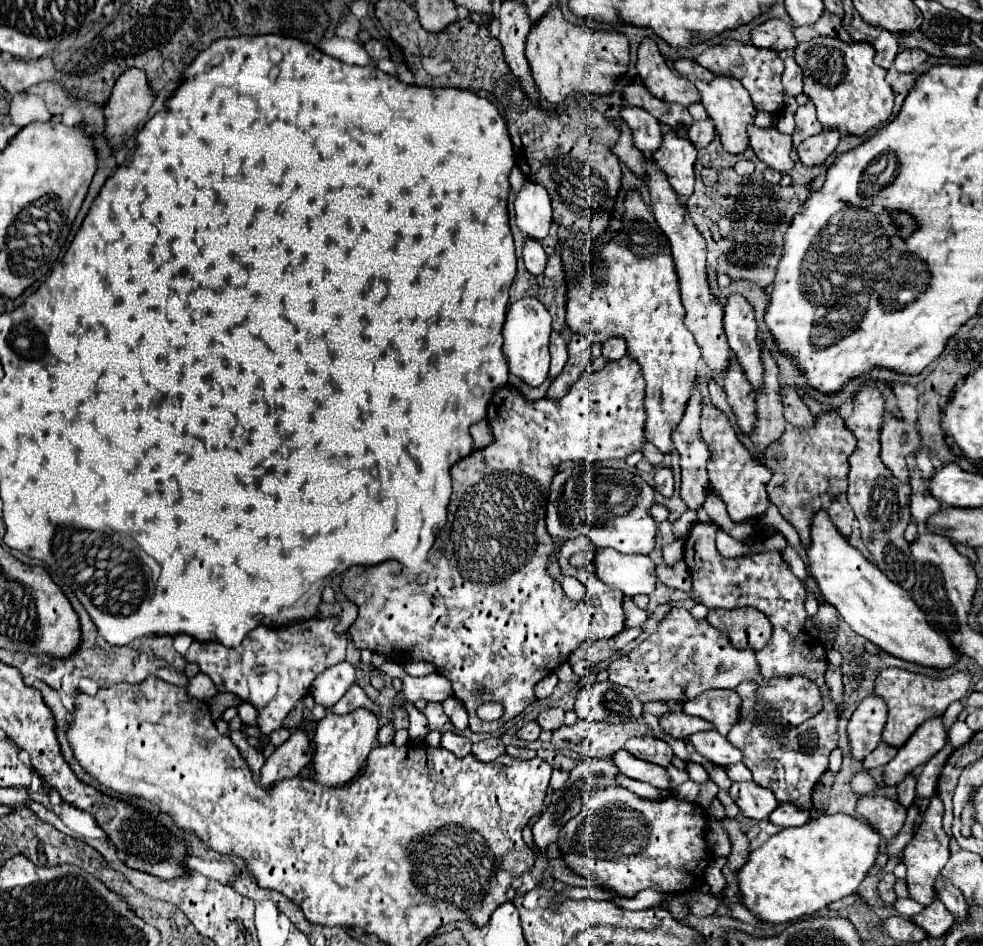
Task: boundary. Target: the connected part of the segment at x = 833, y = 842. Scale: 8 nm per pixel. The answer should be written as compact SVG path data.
M847 813L821 815L813 821L807 821L801 827L783 829L759 849L751 851L749 861L739 871L739 889L743 895L743 903L759 919L771 923L789 923L807 917L815 911L821 911L833 901L839 901L857 891L869 869L875 865L875 859L879 855L879 843L881 835L873 825Z

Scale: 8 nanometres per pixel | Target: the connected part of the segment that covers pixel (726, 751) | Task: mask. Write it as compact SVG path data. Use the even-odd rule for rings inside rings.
M717 729L693 733L691 737L687 737L687 741L695 747L695 751L699 755L703 755L705 759L709 759L717 765L723 765L723 767L739 763L743 759L741 751L737 747L733 747L725 737L721 737L721 733L717 733Z

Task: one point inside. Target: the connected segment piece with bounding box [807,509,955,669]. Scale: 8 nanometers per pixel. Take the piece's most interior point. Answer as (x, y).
(883, 612)

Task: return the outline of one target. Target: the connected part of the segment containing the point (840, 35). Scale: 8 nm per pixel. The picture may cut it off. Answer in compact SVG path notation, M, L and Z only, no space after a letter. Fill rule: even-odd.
M825 11L823 17L815 23L815 31L817 31L819 35L837 37L837 39L847 41L847 43L853 41L851 35L849 35L849 31L845 31L845 27L843 27L843 23L841 23L841 17L837 17L837 15L829 13L829 11Z

